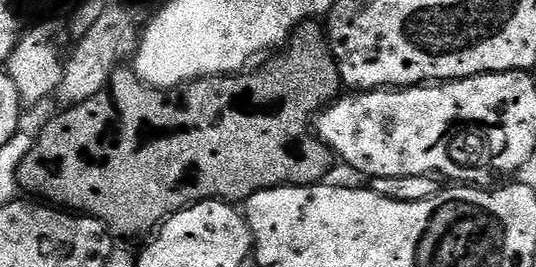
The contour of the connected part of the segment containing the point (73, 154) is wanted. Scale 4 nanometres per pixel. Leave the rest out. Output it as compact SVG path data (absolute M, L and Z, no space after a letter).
M308 19L300 23L292 32L287 43L282 49L277 50L271 56L268 67L260 67L257 71L245 70L243 73L230 75L210 75L207 79L193 79L192 82L183 84L175 89L161 89L150 87L137 77L135 70L116 69L110 76L108 85L96 96L82 104L74 104L72 107L61 110L40 131L40 136L35 136L30 153L22 161L22 165L16 174L16 181L21 192L29 191L29 196L39 197L49 204L60 209L67 209L72 213L91 215L93 219L104 225L109 235L120 239L132 239L135 235L144 235L147 231L155 232L163 224L165 219L176 215L179 211L185 211L196 203L204 203L207 199L219 199L233 205L243 204L250 196L259 191L274 189L275 187L310 187L320 185L332 171L334 156L328 150L326 144L314 130L314 120L324 108L336 102L342 95L342 84L338 65L334 61L334 53L328 44L328 33L323 22Z

